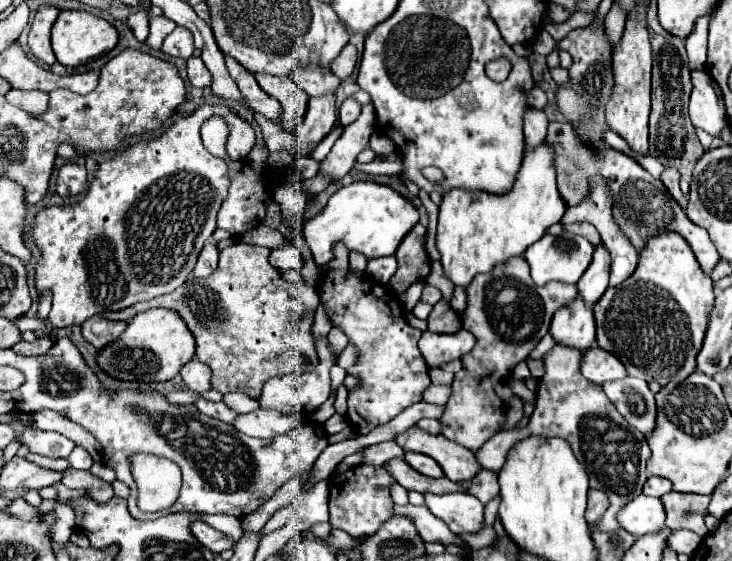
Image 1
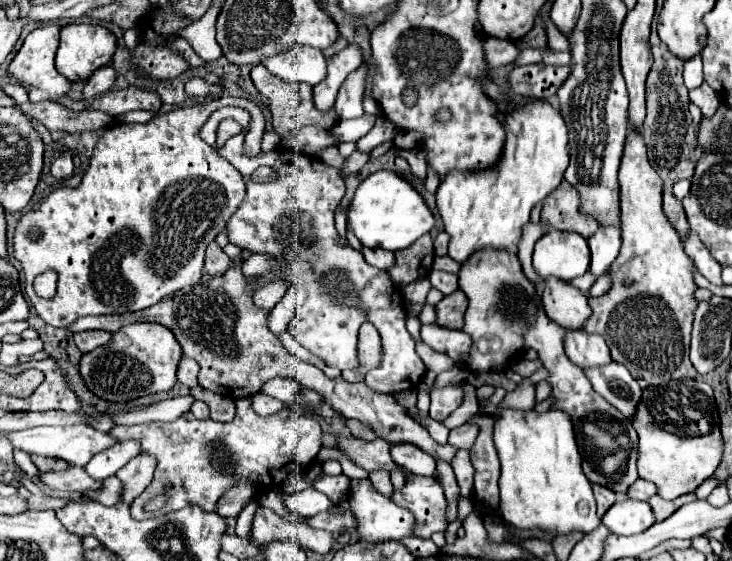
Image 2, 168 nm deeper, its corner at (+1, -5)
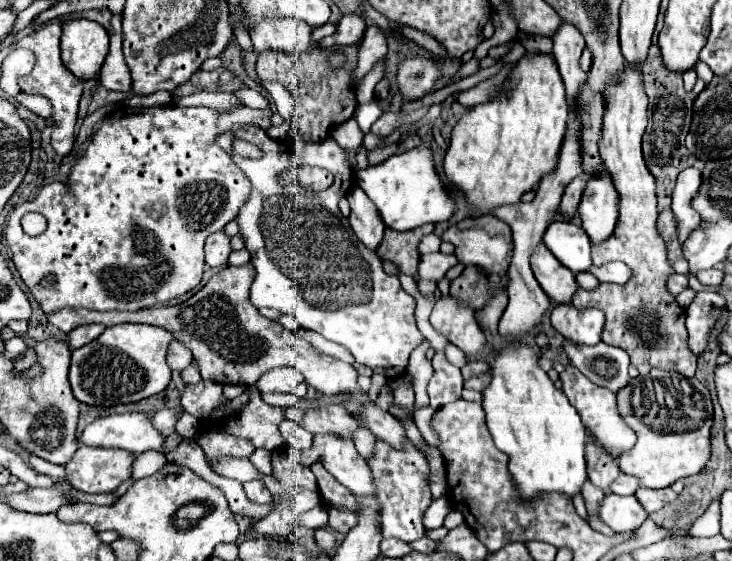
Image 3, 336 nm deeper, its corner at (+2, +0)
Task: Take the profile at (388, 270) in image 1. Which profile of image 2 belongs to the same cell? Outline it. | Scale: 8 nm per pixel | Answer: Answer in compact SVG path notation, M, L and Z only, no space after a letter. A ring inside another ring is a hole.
M361 248L361 252L365 260L379 270L389 270L393 266L393 258L395 258L393 252L387 252L383 248Z

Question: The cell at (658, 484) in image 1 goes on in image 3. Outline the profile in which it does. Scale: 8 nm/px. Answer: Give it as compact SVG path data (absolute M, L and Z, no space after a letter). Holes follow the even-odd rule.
M620 473L618 479L610 485L612 493L616 493L616 495L634 495L638 487L640 487L640 481L632 475L626 475L626 473Z

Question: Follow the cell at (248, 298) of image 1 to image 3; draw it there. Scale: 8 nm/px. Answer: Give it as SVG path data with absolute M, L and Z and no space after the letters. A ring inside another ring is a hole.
M226 265L220 273L210 277L210 281L202 289L198 289L190 299L178 305L140 309L136 313L62 309L54 315L48 315L48 321L64 333L90 323L102 323L106 327L118 323L148 323L164 327L192 351L202 379L210 379L222 385L254 385L258 377L268 369L294 367L304 375L304 381L322 395L362 395L362 389L358 385L358 371L352 365L316 353L296 333L284 329L272 319L266 319L258 313L256 307L252 307L248 299L252 277L254 271L250 265Z

